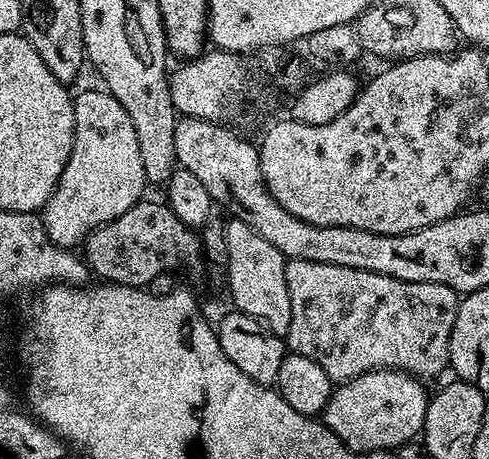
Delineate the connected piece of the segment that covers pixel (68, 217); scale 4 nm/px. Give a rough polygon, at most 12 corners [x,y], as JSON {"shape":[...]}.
{"shape":[[113,94],[72,100],[70,160],[42,211],[79,247],[145,197],[134,123]]}

